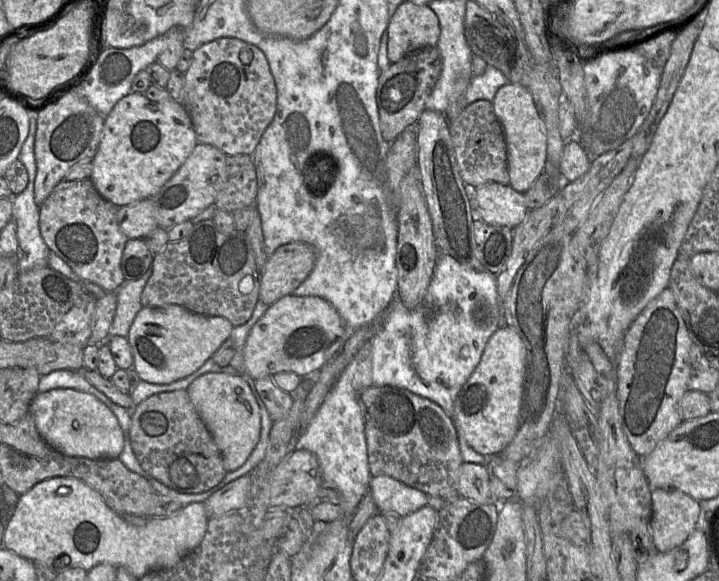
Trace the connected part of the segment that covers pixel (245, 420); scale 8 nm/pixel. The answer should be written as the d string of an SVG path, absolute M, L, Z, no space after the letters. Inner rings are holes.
M208 372L196 378L187 392L198 415L210 432L227 472L238 469L247 460L260 436L258 405L241 375Z

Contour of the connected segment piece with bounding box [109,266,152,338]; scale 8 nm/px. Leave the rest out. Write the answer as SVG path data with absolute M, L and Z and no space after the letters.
M152 266L136 281L126 281L115 291L117 307L113 322L109 329L109 336L126 337L130 327L141 310L141 294L152 274Z

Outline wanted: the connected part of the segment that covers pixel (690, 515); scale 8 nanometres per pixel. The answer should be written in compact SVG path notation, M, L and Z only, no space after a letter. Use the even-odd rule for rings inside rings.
M652 489L650 529L659 552L682 545L699 527L699 501L674 489Z

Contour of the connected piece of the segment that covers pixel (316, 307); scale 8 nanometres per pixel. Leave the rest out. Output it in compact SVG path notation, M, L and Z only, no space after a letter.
M286 295L270 305L264 315L251 328L243 350L246 373L254 380L279 372L294 372L300 378L318 371L342 348L349 335L338 311L318 296Z

